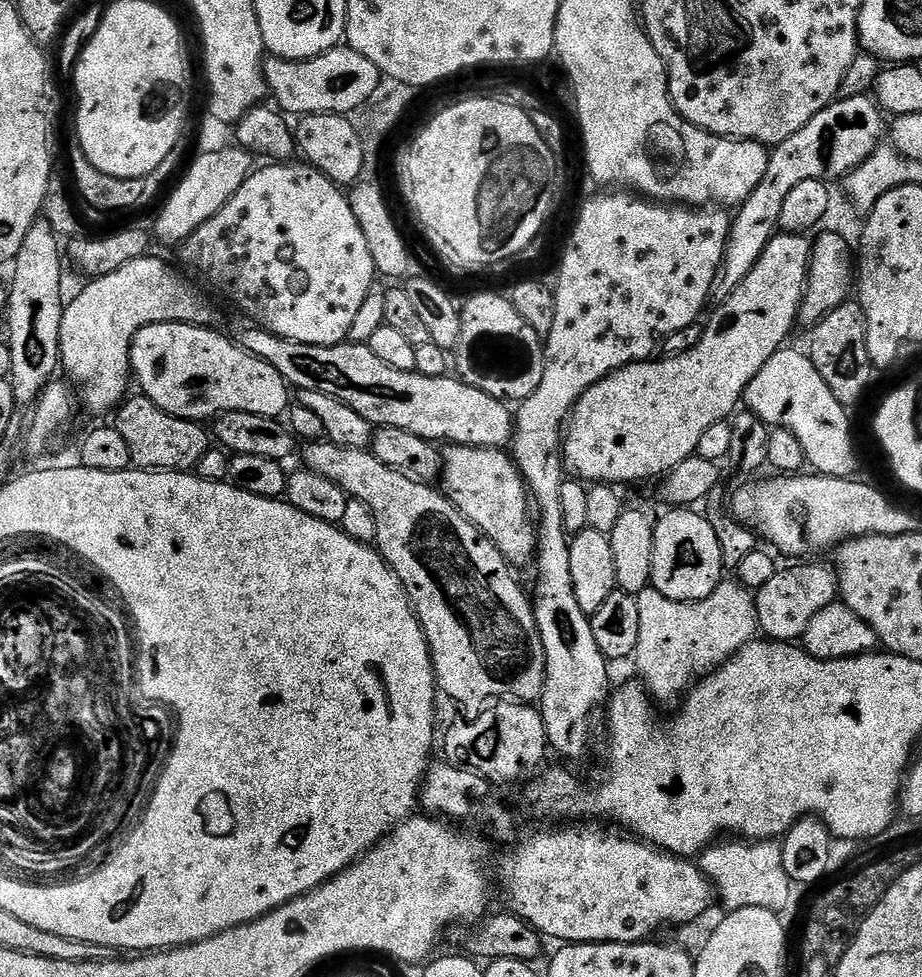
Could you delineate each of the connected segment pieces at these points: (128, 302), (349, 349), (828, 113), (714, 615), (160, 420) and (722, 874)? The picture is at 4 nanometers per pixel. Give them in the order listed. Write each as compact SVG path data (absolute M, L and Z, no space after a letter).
M145 254L126 262L126 266L114 270L114 274L89 279L88 285L72 301L67 301L61 326L60 363L63 371L68 371L67 379L78 389L79 403L81 400L92 412L111 413L129 395L128 380L130 384L133 375L132 343L138 330L151 324L208 326L213 323L212 312L207 302L196 293L195 286L182 273L175 272L166 261L152 255Z
M259 326L248 327L252 328L240 332L240 347L251 356L270 362L289 386L300 392L318 390L330 394L350 406L350 410L358 410L376 428L410 430L410 434L429 442L444 440L448 444L498 449L511 445L514 416L509 405L459 378L426 378L418 371L394 370L394 366L381 362L367 344L310 346L275 336Z
M865 94L845 100L839 98L833 100L830 106L826 106L821 112L814 114L814 118L810 118L810 122L806 122L806 126L802 126L802 130L790 134L790 138L786 138L786 142L775 145L768 157L766 174L762 174L762 182L758 182L758 186L754 186L754 194L750 194L750 198L746 198L746 202L735 209L736 216L734 212L731 217L732 229L724 251L724 264L720 268L720 275L716 277L716 286L712 289L711 299L719 302L725 300L730 294L734 294L734 290L740 285L742 278L746 278L746 274L750 274L750 270L754 270L754 266L762 258L766 246L773 236L777 235L786 194L790 194L790 190L794 190L794 186L798 186L798 182L810 182L811 180L833 182L832 180L838 179L839 176L840 179L847 177L848 173L854 171L875 148L881 147L883 140L880 139L883 136L885 139L885 113L881 112L871 95Z
M732 578L721 580L720 584L705 600L678 602L666 598L651 586L635 593L638 602L638 646L634 663L636 672L649 697L653 701L668 704L676 695L687 693L697 680L709 672L720 668L738 650L742 650L751 640L757 639L756 602L753 593Z
M143 394L129 395L115 409L115 416L114 426L118 434L126 438L126 446L130 446L132 462L137 469L191 473L202 454L209 450L210 432L204 429L207 427L203 423L166 414L166 410L162 410Z
M740 838L729 839L729 844L716 842L704 849L698 857L698 867L704 877L710 881L715 895L725 904L728 912L737 912L747 908L761 908L777 914L783 913L783 908L792 900L794 885L790 874L786 874L786 865L782 862L782 850L776 840L753 840L745 842Z

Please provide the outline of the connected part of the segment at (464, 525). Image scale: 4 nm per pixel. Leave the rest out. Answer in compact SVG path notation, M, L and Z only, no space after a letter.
M308 442L303 445L303 448L303 467L309 468L311 472L322 474L324 478L330 478L332 482L338 482L338 486L342 486L342 490L348 497L366 502L366 506L370 506L370 510L374 510L374 522L378 522L378 538L375 547L378 549L380 557L392 568L392 573L404 583L408 600L411 602L412 608L420 620L422 630L426 634L426 642L432 655L432 665L436 671L437 689L443 695L445 692L454 703L461 704L468 711L468 714L479 714L489 707L490 702L500 702L505 698L511 698L516 702L539 701L546 678L546 654L542 650L542 638L538 634L534 604L529 593L527 596L520 589L519 582L512 577L513 569L510 567L508 559L498 550L498 546L494 546L494 542L490 542L490 538L477 532L475 526L449 502L443 491L437 490L431 484L420 484L411 476L405 476L397 468L386 466L386 462L382 462L372 455L371 451L362 448L343 448L331 442Z

